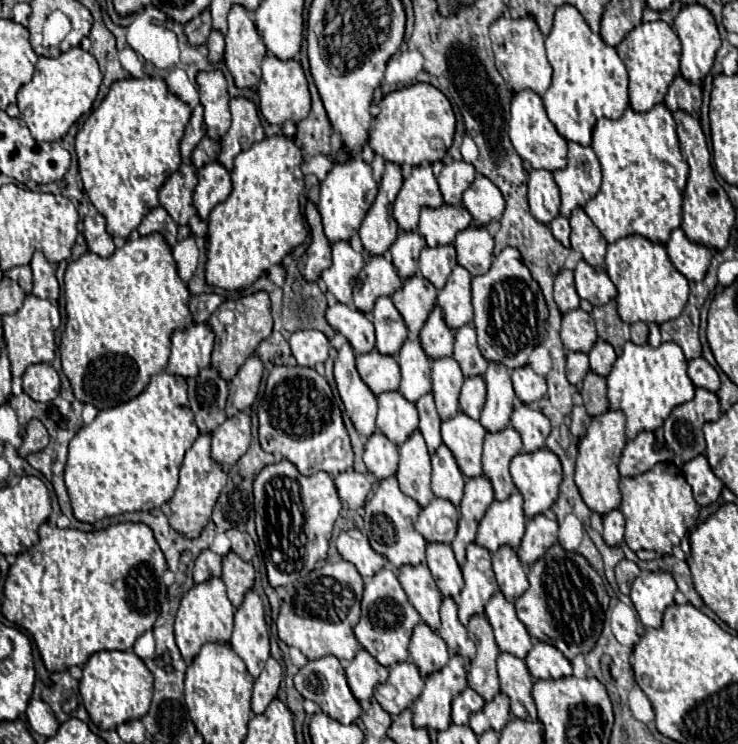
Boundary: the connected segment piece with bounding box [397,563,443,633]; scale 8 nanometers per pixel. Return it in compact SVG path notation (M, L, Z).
M425 563L419 567L401 567L397 571L399 583L407 593L409 603L419 611L421 621L429 625L435 633L439 631L439 607L441 607L441 593L435 585Z

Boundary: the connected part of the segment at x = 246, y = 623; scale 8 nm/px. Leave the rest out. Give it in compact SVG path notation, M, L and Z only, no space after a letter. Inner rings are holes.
M249 589L245 593L243 603L235 609L235 625L233 625L233 635L231 635L231 647L245 661L247 671L253 677L259 675L259 671L263 671L263 663L269 657L269 631L267 631L267 623L265 623L265 615L263 615L263 603L253 589Z

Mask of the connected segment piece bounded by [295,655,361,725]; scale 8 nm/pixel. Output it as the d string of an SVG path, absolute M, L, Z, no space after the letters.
M331 655L315 659L315 661L309 661L303 669L299 669L299 673L295 675L295 689L305 699L311 699L313 703L317 703L329 717L337 719L343 725L351 725L359 717L359 713L361 713L359 701L353 697L353 693L351 693L351 689L347 685L345 671L343 671L339 659L335 659Z

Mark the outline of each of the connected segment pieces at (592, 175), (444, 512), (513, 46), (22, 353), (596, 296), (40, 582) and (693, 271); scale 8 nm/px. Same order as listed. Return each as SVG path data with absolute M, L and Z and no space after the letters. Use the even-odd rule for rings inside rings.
M569 141L567 167L553 171L553 179L561 191L559 213L569 217L575 207L583 207L591 197L597 195L601 187L599 159L591 147Z
M433 499L421 509L415 529L423 535L427 543L451 543L457 533L457 509L451 501Z
M501 15L497 21L489 27L491 41L493 41L493 53L495 53L495 65L511 91L523 91L531 89L537 95L543 95L547 87L551 85L551 65L547 61L545 45L543 45L543 33L539 31L535 19L531 15L523 15L519 19Z
M27 295L23 307L17 313L3 315L3 331L9 349L13 377L21 377L25 369L33 363L51 363L55 359L55 327L59 325L59 307L35 295Z
M581 259L575 267L575 289L579 297L591 301L591 305L609 303L617 295L609 275L603 269L591 267L585 259Z
M43 523L39 527L39 543L33 549L19 553L17 561L11 565L1 611L5 619L33 635L49 671L65 671L71 665L83 665L95 651L131 651L135 639L153 629L161 605L167 601L167 587L163 583L167 563L153 531L145 523L115 523L89 533L49 527L49 523ZM33 549L39 549L45 555L39 565L31 561Z
M677 227L669 241L665 243L667 253L673 261L673 265L689 279L689 281L697 281L703 279L703 275L707 273L707 267L711 263L713 253L703 245L703 243L695 243L691 239L687 239L687 235L683 233L681 227Z

